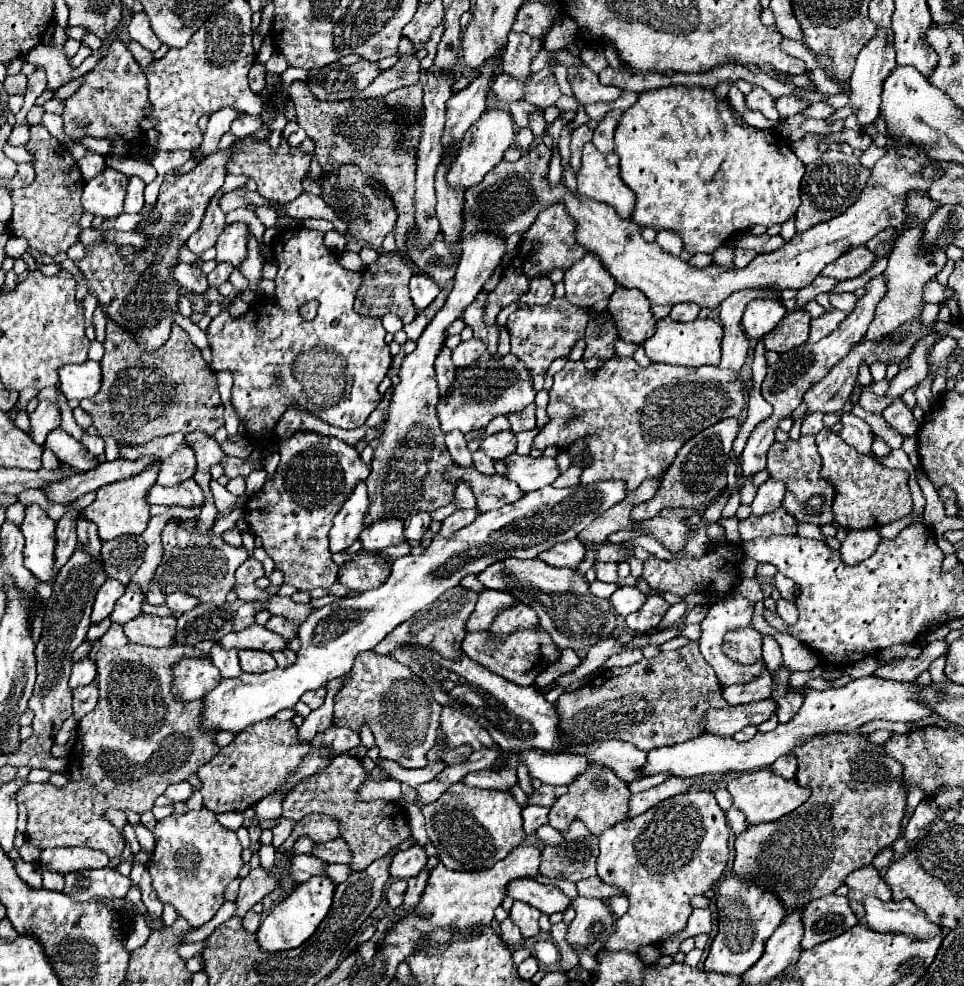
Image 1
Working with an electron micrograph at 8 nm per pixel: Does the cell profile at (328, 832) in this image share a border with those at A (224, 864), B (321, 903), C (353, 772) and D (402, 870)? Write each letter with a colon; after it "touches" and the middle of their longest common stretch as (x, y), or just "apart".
A: apart
B: apart
C: touches (324, 815)
D: apart

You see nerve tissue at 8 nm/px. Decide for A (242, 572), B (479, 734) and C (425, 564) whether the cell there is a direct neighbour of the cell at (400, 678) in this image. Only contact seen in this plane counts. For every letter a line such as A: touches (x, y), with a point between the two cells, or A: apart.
A: apart
B: touches (428, 752)
C: touches (355, 659)

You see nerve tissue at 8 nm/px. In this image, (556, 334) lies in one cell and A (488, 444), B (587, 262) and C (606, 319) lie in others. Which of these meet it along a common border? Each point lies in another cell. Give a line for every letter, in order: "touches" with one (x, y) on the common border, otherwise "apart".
A: apart
B: touches (575, 304)
C: touches (585, 325)

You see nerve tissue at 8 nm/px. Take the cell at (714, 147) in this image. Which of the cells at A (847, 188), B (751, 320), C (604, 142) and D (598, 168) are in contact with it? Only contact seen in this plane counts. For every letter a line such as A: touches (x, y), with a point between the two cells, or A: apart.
A: touches (800, 192)
B: apart
C: touches (614, 131)
D: touches (626, 184)

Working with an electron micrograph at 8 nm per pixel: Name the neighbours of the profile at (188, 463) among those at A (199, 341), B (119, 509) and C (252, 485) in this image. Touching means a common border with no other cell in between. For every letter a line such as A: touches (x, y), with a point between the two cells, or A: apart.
A: apart
B: touches (157, 472)
C: apart

